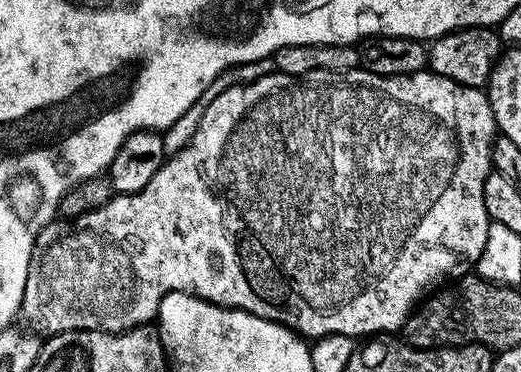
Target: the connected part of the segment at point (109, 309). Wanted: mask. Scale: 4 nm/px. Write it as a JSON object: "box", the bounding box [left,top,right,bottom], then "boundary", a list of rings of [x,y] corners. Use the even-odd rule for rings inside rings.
{"box":[19,67,498,339],"boundary":[[[363,67],[343,71],[315,69],[310,71],[305,77],[291,77],[279,71],[271,72],[264,73],[261,77],[256,77],[253,81],[246,82],[245,85],[232,83],[228,89],[219,93],[210,104],[203,108],[201,121],[197,123],[197,130],[194,131],[194,135],[188,145],[171,154],[158,171],[158,175],[154,175],[154,179],[150,179],[150,183],[146,183],[146,187],[142,187],[142,191],[113,195],[102,207],[98,207],[89,213],[83,213],[81,217],[73,217],[70,223],[64,219],[53,220],[51,225],[48,225],[37,235],[36,248],[32,251],[32,266],[28,269],[28,274],[26,275],[26,287],[22,295],[19,312],[22,321],[24,317],[25,323],[29,325],[27,328],[33,334],[51,335],[53,333],[74,331],[75,329],[97,329],[103,333],[124,333],[128,329],[136,329],[139,325],[149,324],[159,314],[160,304],[166,294],[192,293],[212,305],[224,305],[228,309],[241,309],[259,317],[269,317],[272,321],[277,321],[279,325],[288,326],[292,332],[300,334],[305,339],[334,336],[359,339],[359,337],[364,336],[364,338],[367,338],[369,335],[392,335],[395,334],[392,333],[395,329],[396,332],[403,330],[404,320],[408,318],[408,314],[416,308],[418,302],[425,294],[435,290],[437,286],[447,282],[449,279],[459,279],[465,276],[475,266],[477,259],[480,258],[482,251],[486,247],[486,235],[488,234],[490,222],[486,211],[486,203],[482,199],[482,189],[486,187],[488,174],[493,172],[492,146],[498,136],[494,111],[490,107],[488,95],[484,89],[475,89],[469,85],[454,83],[454,79],[446,79],[442,75],[431,71],[411,73],[410,75],[394,75],[393,77],[383,77]]]}

